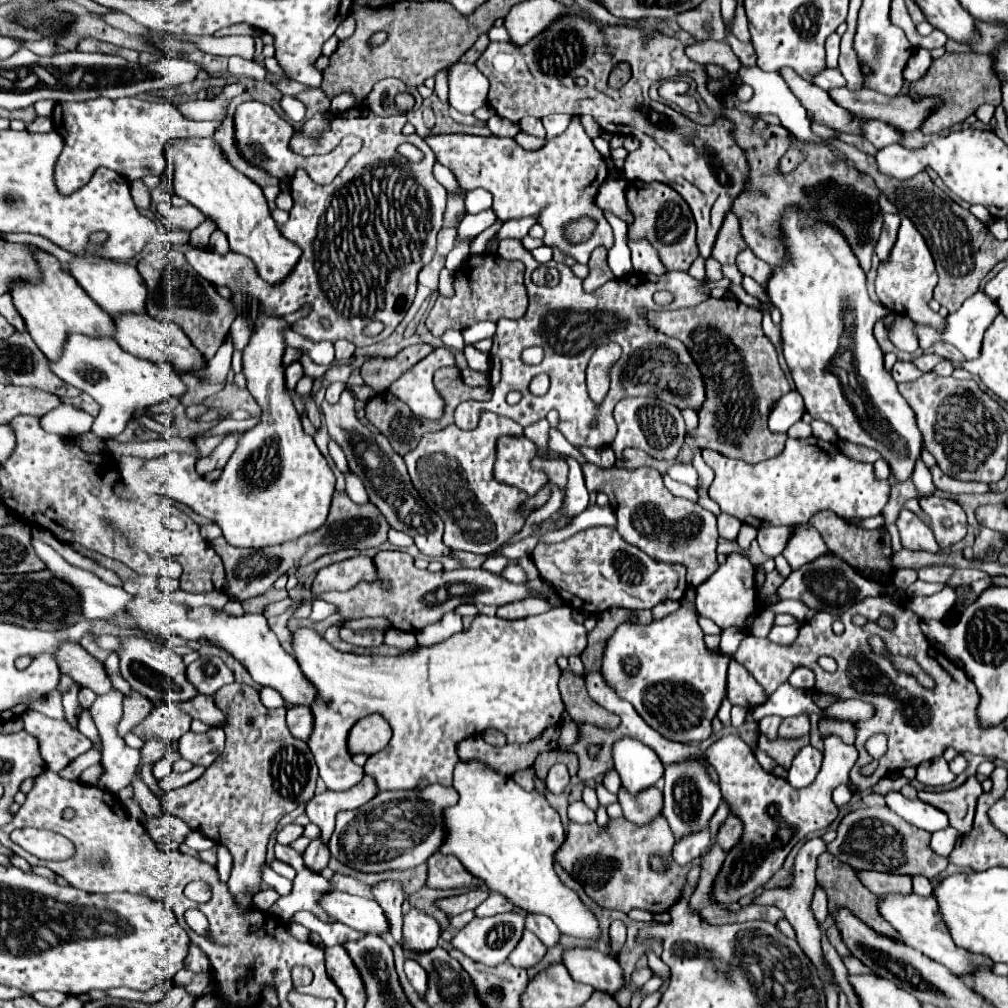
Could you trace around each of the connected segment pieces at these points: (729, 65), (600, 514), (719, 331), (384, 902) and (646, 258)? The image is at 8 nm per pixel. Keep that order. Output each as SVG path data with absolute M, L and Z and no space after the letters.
M697 41L689 47L685 47L685 53L689 59L701 63L701 65L721 65L725 69L729 69L731 73L737 73L741 67L741 61L737 59L737 55L731 51L731 47L725 41Z
M595 503L595 505L589 505L581 515L577 515L571 527L567 527L567 529L563 529L563 531L557 531L557 533L553 533L553 535L555 535L557 541L563 541L563 539L571 537L573 533L577 533L577 531L581 531L581 529L595 527L595 525L613 525L613 527L615 527L615 523L617 523L617 519L615 519L613 509L611 509L609 505L599 507L599 505Z
M709 297L695 307L677 311L645 311L643 317L659 333L665 333L687 345L693 361L697 361L697 367L705 377L705 401L697 411L699 423L687 437L687 443L683 445L677 459L657 461L645 451L625 449L621 455L617 455L617 467L653 467L665 475L675 463L691 463L697 449L719 451L721 455L743 459L747 463L759 463L767 457L777 457L783 451L787 433L771 433L767 419L771 405L781 395L789 393L791 387L779 367L775 347L761 329L763 315L745 303L715 303L715 299Z
M381 881L377 885L373 885L373 895L375 895L375 901L385 909L385 915L389 919L389 925L391 925L391 935L395 937L397 943L401 943L403 935L401 935L401 929L403 929L403 915L401 915L401 903L405 899L405 893L403 893L403 885L401 881Z
M627 237L627 245L631 249L633 255L633 269L637 273L653 273L653 275L665 275L669 273L669 269L665 269L665 265L661 263L657 251L653 249L653 245L645 239L629 239Z

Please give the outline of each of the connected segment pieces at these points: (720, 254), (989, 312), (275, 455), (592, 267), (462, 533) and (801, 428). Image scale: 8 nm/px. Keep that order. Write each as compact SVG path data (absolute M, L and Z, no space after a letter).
M727 213L719 233L717 233L717 241L713 247L711 257L717 259L719 263L735 263L735 257L741 249L745 249L745 241L741 239L739 233L739 221L733 213Z
M975 293L973 297L969 297L963 307L951 315L947 315L947 325L943 331L935 331L933 327L927 327L927 325L915 325L915 331L919 335L919 347L922 350L929 349L935 341L947 341L951 345L955 345L967 359L977 359L979 357L979 351L981 351L981 339L983 339L983 333L985 329L993 323L993 319L997 317L997 313L1001 313L1001 307L997 305L997 301L989 299L989 295L985 293Z
M263 317L243 349L247 389L263 407L263 415L257 427L241 435L235 453L217 481L205 481L197 473L197 459L193 455L175 451L145 461L141 469L143 487L149 493L167 495L189 505L195 513L217 523L227 543L235 547L269 547L315 531L325 523L335 491L335 475L313 437L303 431L299 413L285 389L285 369L281 363L285 341L281 331L287 327L291 325L281 317Z
M597 247L591 253L591 259L587 265L589 265L589 275L583 279L585 291L595 291L599 287L599 283L605 283L613 277L613 273L607 265L607 249L605 247Z
M507 417L505 427L497 427L497 433L481 433L481 429L463 431L449 425L437 433L425 433L419 445L403 457L415 489L445 521L443 543L453 551L487 555L503 547L523 529L525 513L521 511L521 505L527 499L527 493L493 477L495 443L499 435L523 435L523 427Z
M801 420L795 423L795 425L792 425L787 433L790 438L808 438L812 435L812 429L810 424Z

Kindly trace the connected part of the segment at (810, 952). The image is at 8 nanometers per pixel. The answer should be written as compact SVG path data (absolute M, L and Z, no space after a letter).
M815 837L815 839L809 839L797 853L795 857L795 871L793 871L793 885L787 887L787 889L765 889L763 895L755 901L759 905L775 905L777 909L781 909L783 913L787 913L787 921L793 925L795 933L797 933L797 941L799 945L803 947L803 951L807 953L807 957L811 957L811 961L819 967L825 965L823 961L823 955L821 955L821 933L819 933L819 927L817 927L817 921L813 917L813 911L811 911L811 899L813 899L813 891L815 891L815 885L817 885L817 879L815 879L815 869L817 869L817 857L821 853L827 851L827 843L821 839L821 837Z

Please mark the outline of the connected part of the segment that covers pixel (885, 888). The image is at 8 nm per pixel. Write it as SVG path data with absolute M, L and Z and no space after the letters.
M857 871L857 877L875 895L909 893L911 891L911 877L909 875L887 875L887 873L877 873L877 871Z

